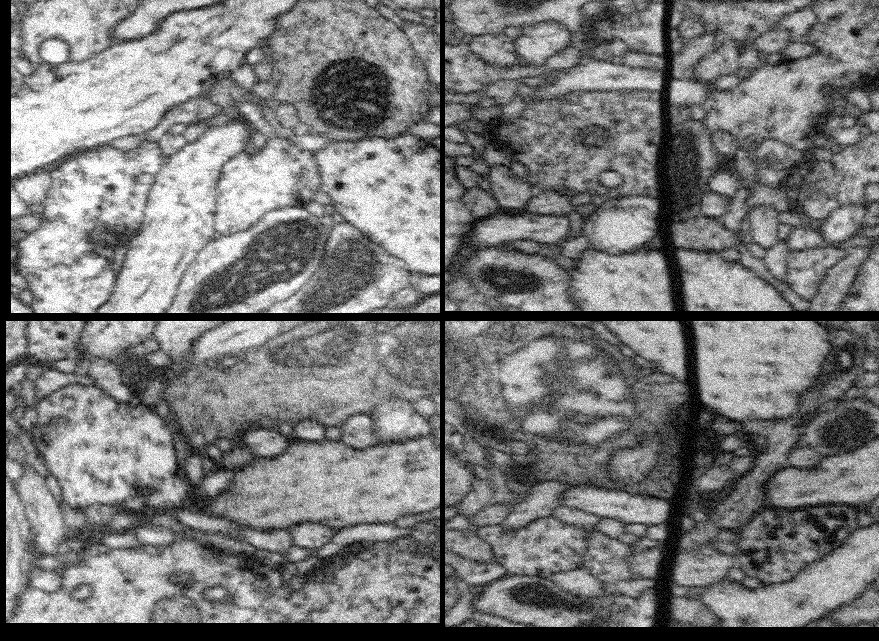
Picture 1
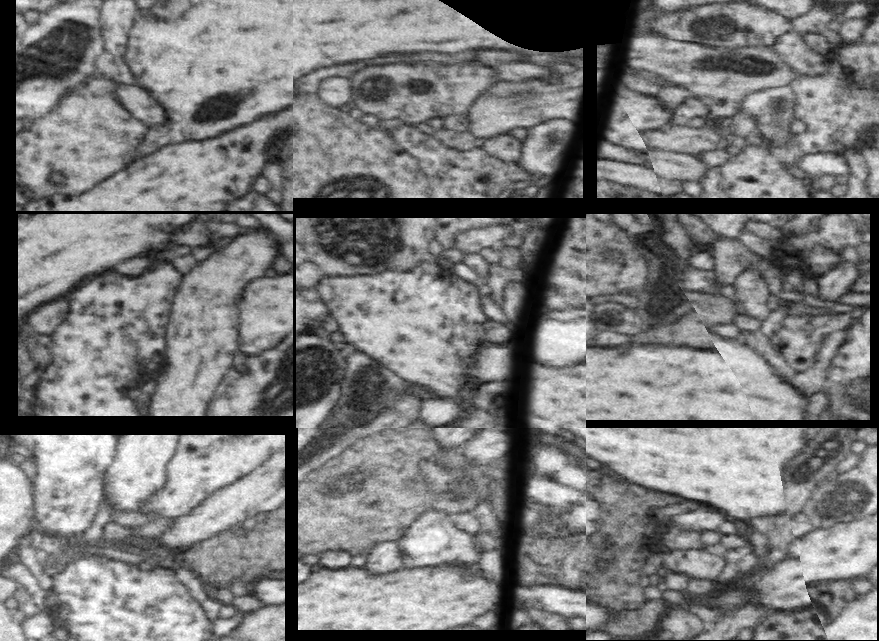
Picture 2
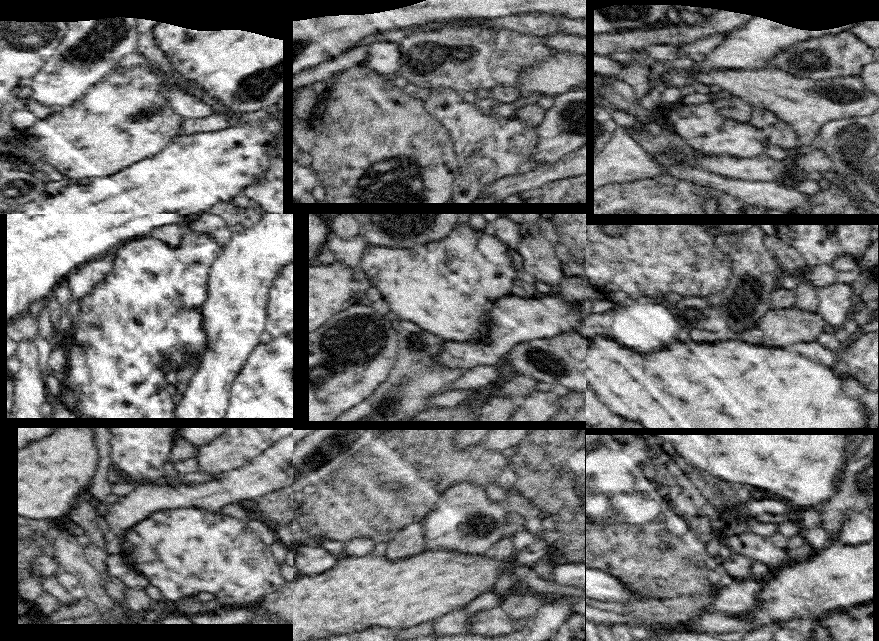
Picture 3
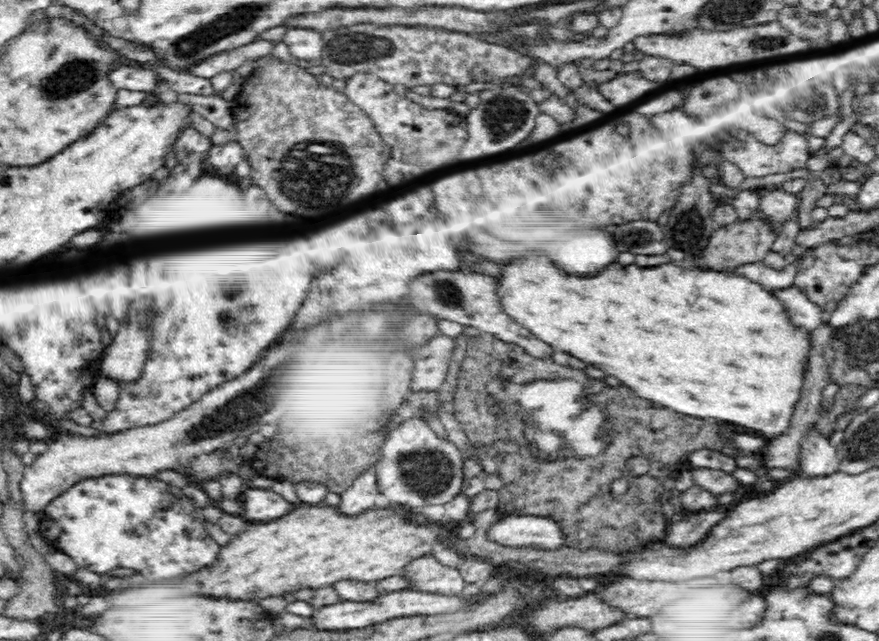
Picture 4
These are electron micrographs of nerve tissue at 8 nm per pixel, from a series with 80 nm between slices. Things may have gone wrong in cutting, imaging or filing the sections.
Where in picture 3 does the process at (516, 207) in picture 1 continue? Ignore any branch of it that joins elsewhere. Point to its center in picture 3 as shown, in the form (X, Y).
(539, 258)

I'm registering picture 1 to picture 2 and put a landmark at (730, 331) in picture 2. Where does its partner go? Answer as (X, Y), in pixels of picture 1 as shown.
(738, 259)

